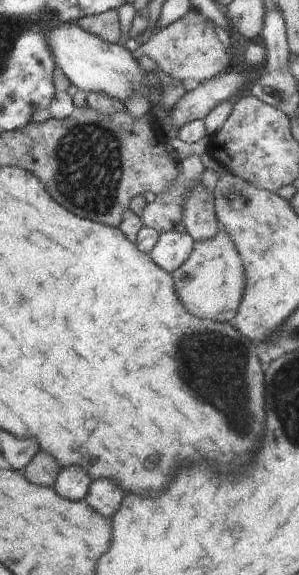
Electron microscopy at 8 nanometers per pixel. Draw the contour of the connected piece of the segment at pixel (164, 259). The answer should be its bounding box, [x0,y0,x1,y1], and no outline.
[150,231,196,273]

